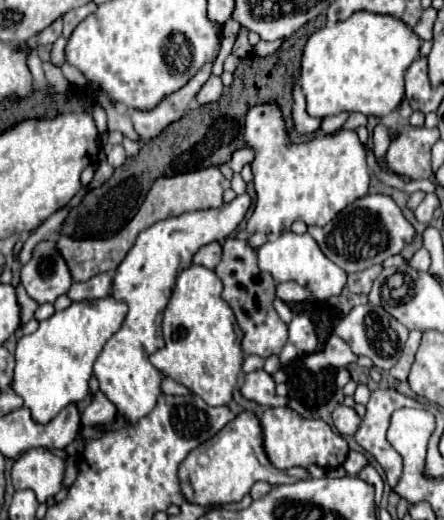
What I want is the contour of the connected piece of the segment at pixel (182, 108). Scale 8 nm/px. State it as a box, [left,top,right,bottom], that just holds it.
[130,63,212,143]

